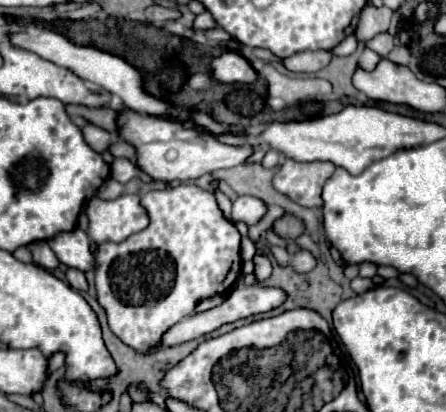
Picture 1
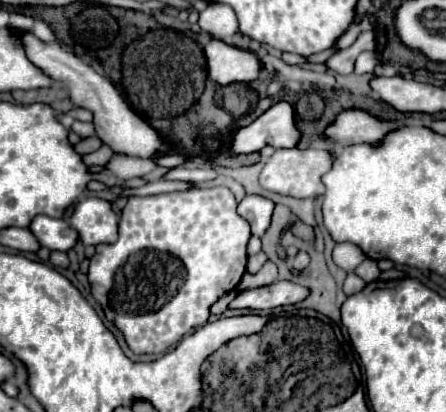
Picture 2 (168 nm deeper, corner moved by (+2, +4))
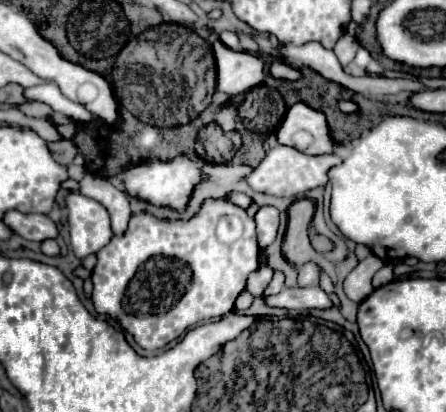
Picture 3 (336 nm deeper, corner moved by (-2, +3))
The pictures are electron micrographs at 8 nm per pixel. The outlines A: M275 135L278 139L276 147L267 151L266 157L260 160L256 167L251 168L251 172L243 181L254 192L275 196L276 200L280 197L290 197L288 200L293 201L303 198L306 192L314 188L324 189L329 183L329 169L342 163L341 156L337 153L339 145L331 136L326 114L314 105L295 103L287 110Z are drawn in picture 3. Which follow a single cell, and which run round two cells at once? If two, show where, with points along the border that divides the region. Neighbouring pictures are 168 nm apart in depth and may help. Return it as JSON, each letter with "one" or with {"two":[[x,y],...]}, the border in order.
{"A":{"two":[[278,144],[293,146],[305,154],[312,155],[336,152]]}}

